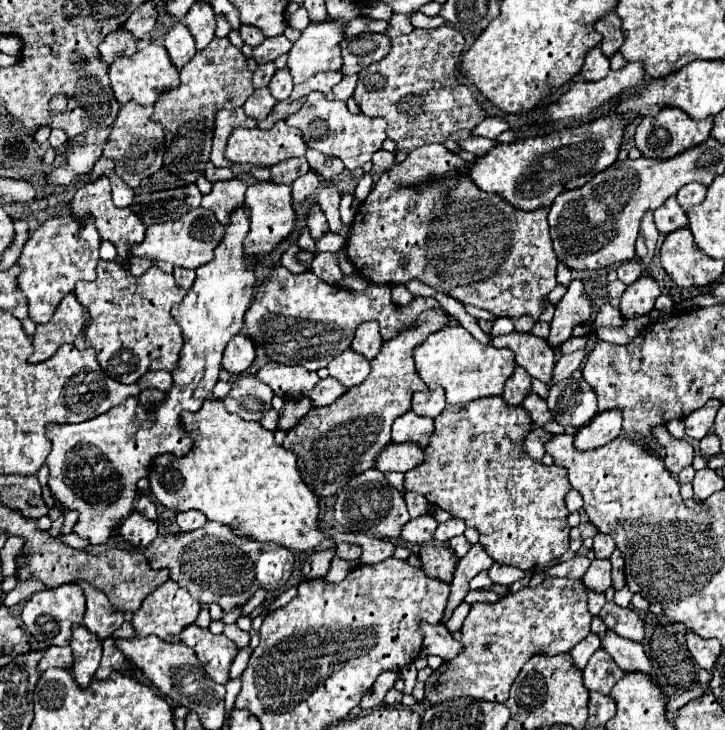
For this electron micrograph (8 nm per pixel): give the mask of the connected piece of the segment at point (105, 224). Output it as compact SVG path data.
M105 176L99 178L97 182L87 182L83 188L79 188L77 194L73 196L73 200L69 202L69 210L71 210L71 216L75 216L75 218L91 216L95 220L95 226L97 226L101 238L109 240L117 248L119 260L123 264L129 262L131 246L143 242L143 238L145 238L145 226L143 226L143 222L129 208L115 208L113 206L111 184L109 184L109 180Z

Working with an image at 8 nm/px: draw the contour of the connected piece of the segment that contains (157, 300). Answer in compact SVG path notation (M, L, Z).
M105 260L97 266L95 282L77 282L75 296L91 314L83 334L87 344L95 348L97 362L109 378L121 384L135 384L149 370L173 372L177 368L183 332L171 318L171 306L181 302L185 294L187 290L175 282L173 274L157 266L137 278L123 264Z

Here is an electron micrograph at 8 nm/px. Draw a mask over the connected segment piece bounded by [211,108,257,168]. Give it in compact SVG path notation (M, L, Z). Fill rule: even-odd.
M243 108L237 110L219 110L217 120L215 120L215 136L213 136L213 150L211 150L211 162L215 168L231 168L233 162L227 162L223 156L227 138L231 136L231 130L235 128L255 128L257 122L249 116L245 116Z

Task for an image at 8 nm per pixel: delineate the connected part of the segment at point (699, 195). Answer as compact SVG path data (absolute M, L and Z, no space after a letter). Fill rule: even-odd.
M691 182L687 186L683 186L679 192L677 192L677 200L679 204L683 206L683 210L687 212L691 206L697 206L699 202L705 200L705 194L707 194L707 188L699 182Z

